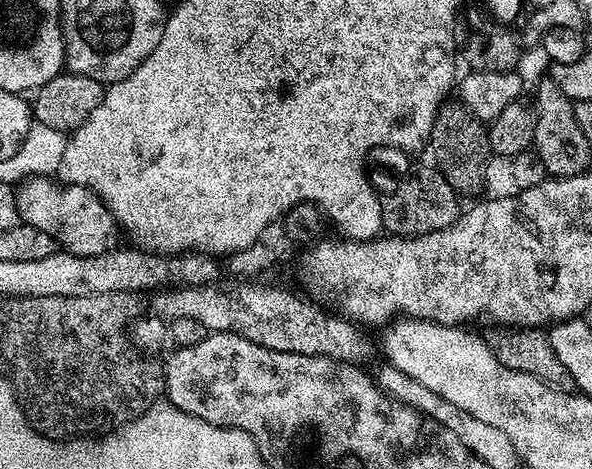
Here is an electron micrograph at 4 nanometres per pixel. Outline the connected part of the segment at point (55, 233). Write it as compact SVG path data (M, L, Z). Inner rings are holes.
M30 176L16 186L20 220L51 235L66 253L80 257L103 255L118 248L119 226L111 211L86 185L62 183L52 176Z

